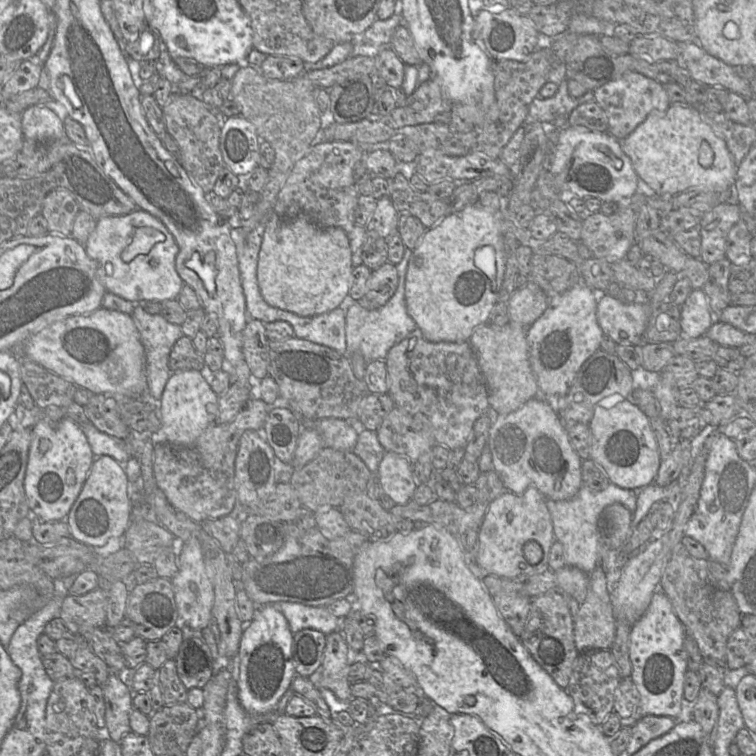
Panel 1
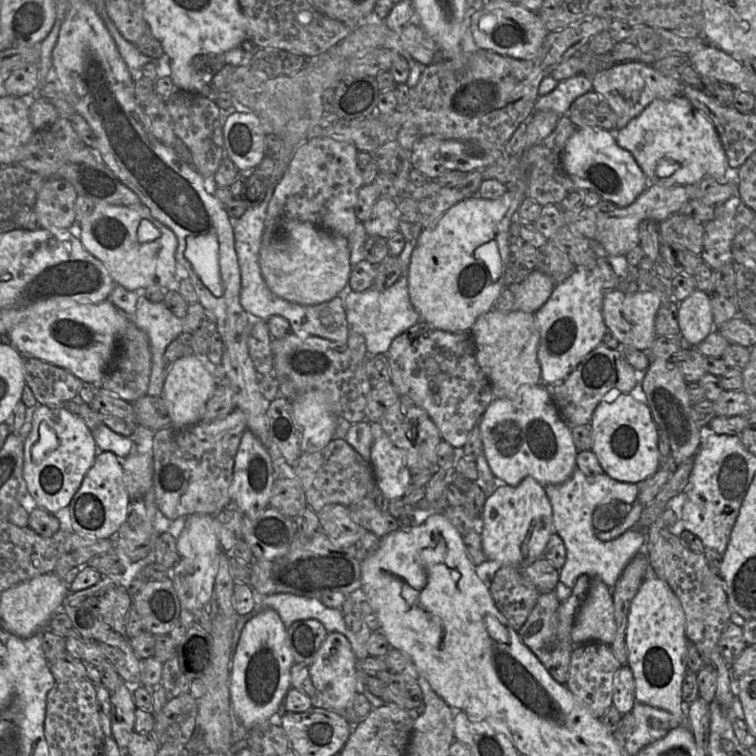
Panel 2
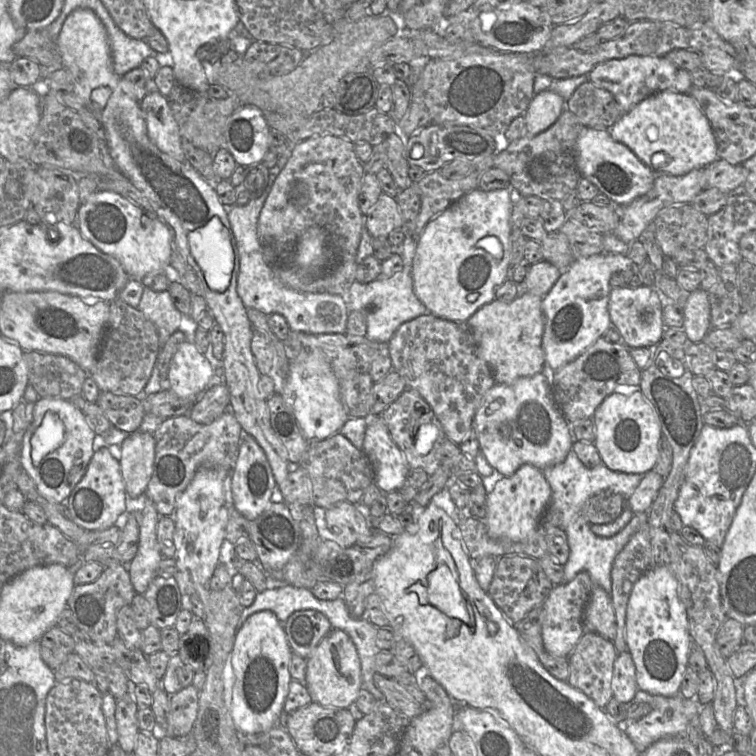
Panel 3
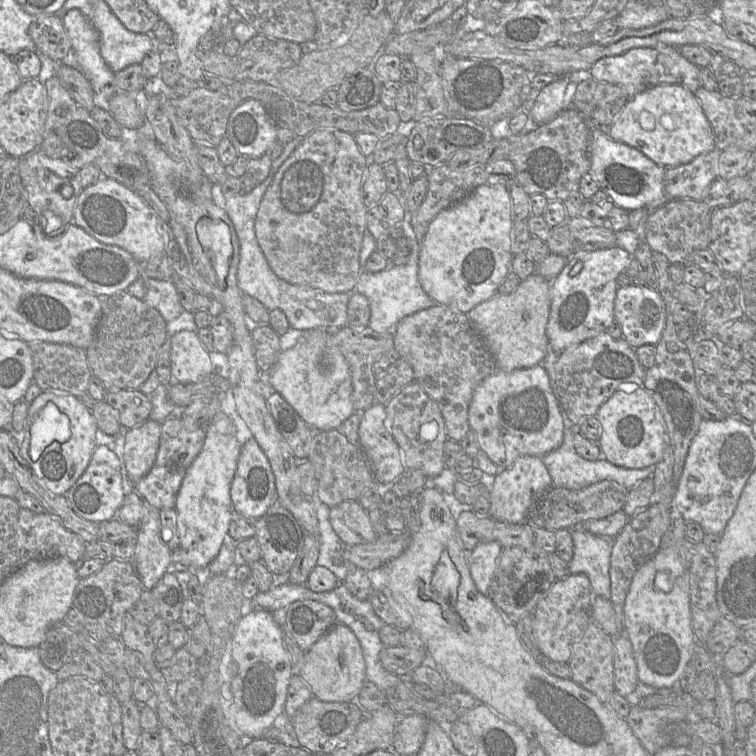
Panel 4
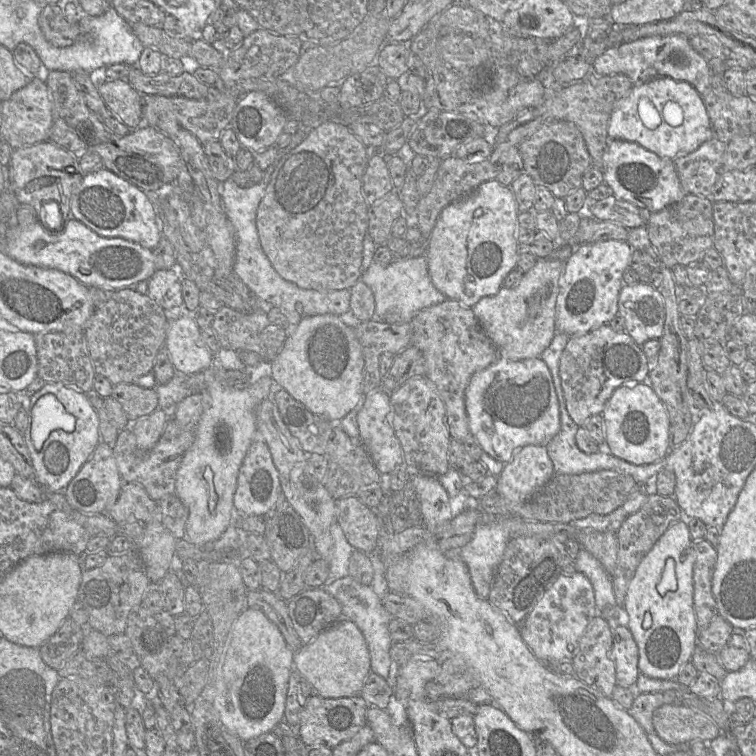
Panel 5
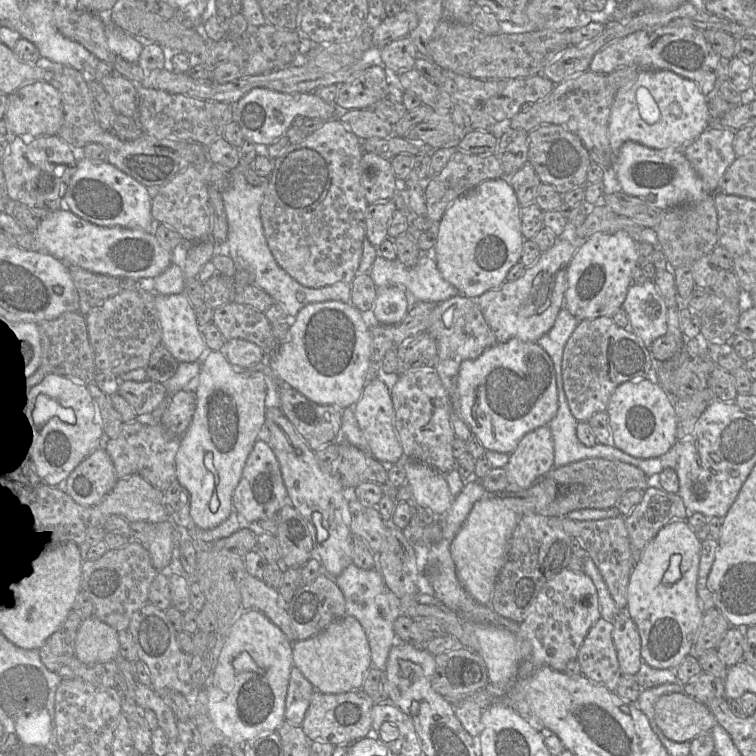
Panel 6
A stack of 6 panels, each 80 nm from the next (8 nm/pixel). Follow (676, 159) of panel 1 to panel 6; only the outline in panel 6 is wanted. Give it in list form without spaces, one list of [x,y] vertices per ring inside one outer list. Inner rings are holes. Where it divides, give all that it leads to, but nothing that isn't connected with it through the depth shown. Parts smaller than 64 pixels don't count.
[[[641,70],[637,77],[633,79],[630,83],[625,84],[620,87],[614,97],[611,106],[611,112],[609,117],[608,124],[608,137],[610,140],[611,150],[615,157],[617,156],[621,146],[626,141],[634,141],[638,142],[642,145],[648,146],[654,149],[666,149],[666,148],[674,148],[674,149],[682,149],[693,142],[698,136],[700,136],[710,125],[712,125],[709,105],[708,105],[708,97],[705,96],[699,89],[698,85],[687,78],[679,76],[678,74],[670,71],[670,70],[659,70],[659,71],[649,71],[649,70]]]

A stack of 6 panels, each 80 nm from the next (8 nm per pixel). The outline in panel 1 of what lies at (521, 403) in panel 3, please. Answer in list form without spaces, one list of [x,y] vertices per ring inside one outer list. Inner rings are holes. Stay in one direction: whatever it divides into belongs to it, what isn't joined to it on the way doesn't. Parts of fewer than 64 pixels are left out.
[[[529,399],[519,409],[497,415],[490,427],[488,445],[493,470],[505,488],[522,494],[527,488],[536,488],[545,498],[567,500],[582,486],[582,459],[572,447],[563,420],[544,399]]]

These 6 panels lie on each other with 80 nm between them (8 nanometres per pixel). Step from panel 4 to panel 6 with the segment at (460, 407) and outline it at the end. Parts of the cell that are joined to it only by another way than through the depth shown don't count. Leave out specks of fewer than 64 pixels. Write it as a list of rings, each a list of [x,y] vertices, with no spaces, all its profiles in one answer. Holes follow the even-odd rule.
[[[455,295],[436,304],[427,331],[432,335],[437,344],[438,358],[435,369],[450,399],[452,408],[450,422],[452,429],[456,438],[467,443],[474,434],[459,415],[459,368],[464,360],[477,358],[486,349],[498,342],[486,322],[476,299],[470,299],[464,295]]]

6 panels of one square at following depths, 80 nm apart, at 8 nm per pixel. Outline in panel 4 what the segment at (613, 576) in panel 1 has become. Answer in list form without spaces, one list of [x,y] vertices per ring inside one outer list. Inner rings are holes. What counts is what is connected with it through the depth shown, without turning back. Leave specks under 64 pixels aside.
[[[563,408],[560,409],[560,413],[564,423],[563,442],[560,447],[542,457],[542,460],[551,476],[553,486],[576,490],[602,480],[613,480],[625,486],[629,490],[632,490],[643,479],[650,477],[650,472],[654,469],[649,469],[649,467],[630,469],[616,466],[604,459],[602,457],[602,453],[600,458],[594,461],[581,457],[575,451],[573,443],[576,426],[570,421]],[[575,524],[568,530],[574,545],[574,554],[568,563],[570,574],[585,574],[593,595],[610,599],[610,558],[615,537],[595,535],[581,524]]]

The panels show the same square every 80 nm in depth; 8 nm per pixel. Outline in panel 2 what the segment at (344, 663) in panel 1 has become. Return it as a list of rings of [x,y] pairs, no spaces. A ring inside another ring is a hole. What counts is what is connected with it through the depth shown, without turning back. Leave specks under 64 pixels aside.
[[[339,632],[327,634],[314,662],[308,666],[312,683],[317,691],[317,699],[311,699],[312,707],[328,710],[344,710],[351,706],[358,693],[358,674],[355,663],[357,659],[352,651],[349,640]]]

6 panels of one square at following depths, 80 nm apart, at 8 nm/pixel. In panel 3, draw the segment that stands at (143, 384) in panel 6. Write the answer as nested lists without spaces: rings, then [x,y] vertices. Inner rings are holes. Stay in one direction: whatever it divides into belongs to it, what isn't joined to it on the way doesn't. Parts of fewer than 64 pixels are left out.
[[[100,392],[96,404],[115,428],[127,433],[138,431],[146,414],[141,396]]]

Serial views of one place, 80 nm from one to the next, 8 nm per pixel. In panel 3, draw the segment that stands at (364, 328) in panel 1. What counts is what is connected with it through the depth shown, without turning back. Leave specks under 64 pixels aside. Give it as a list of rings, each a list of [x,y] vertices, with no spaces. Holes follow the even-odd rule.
[[[406,233],[401,246],[392,246],[392,253],[398,253],[403,260],[403,269],[389,278],[377,278],[369,283],[354,281],[349,291],[349,311],[362,310],[366,313],[366,337],[381,345],[387,345],[401,324],[429,313],[413,290],[412,264],[417,246],[417,236]]]

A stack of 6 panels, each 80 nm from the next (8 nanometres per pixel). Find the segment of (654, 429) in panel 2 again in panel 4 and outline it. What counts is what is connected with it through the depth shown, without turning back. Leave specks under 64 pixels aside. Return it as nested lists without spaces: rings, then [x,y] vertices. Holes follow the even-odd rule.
[[[639,386],[631,393],[616,390],[600,406],[595,416],[602,426],[598,441],[600,455],[602,453],[602,457],[610,463],[624,468],[642,469],[655,466],[662,458],[664,420],[658,406],[644,387]]]

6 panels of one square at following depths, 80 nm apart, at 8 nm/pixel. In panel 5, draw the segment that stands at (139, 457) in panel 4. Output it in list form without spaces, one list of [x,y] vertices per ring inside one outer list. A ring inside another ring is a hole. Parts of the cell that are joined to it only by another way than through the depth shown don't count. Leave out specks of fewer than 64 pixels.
[[[158,407],[151,414],[142,416],[129,422],[129,428],[136,438],[137,450],[147,452],[151,450],[164,432],[167,423],[167,415]]]

